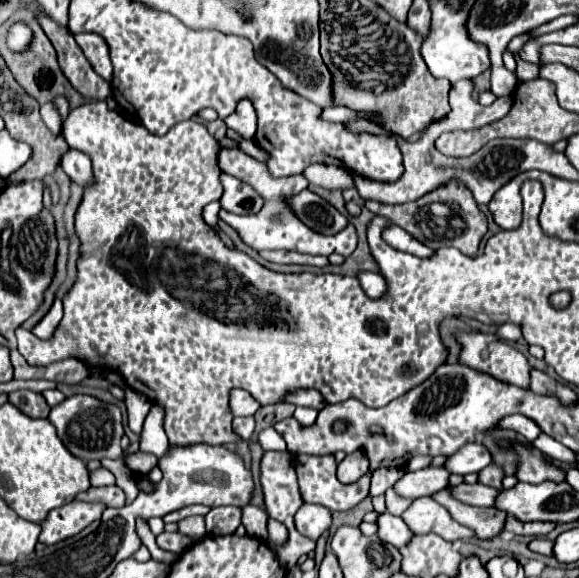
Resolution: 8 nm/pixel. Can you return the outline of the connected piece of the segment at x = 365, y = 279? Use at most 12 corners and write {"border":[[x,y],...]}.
{"border":[[362,272],[358,276],[368,298],[386,294],[386,280],[380,274]]}

